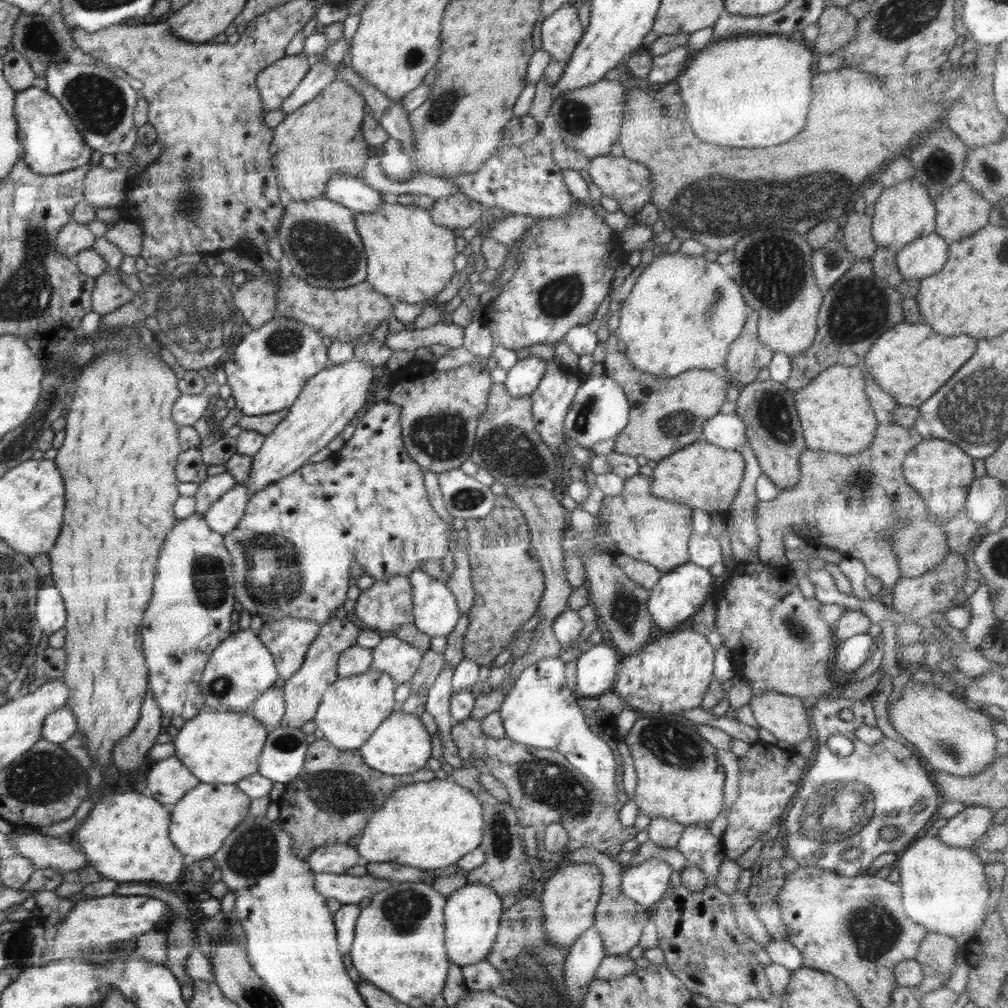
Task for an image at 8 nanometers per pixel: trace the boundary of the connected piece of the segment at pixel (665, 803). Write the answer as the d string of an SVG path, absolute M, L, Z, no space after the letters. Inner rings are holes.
M646 713L650 718L639 718L624 738L637 774L634 803L639 814L650 819L673 820L684 826L712 823L724 805L725 773L717 758L718 748L704 740L682 713Z

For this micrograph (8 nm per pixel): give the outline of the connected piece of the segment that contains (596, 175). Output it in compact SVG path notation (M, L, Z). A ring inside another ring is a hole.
M602 155L590 159L585 166L586 172L590 174L590 180L599 186L604 196L616 199L620 204L620 209L629 216L636 217L642 207L650 202L653 191L653 179L651 170L642 162L636 162L626 157L613 157L612 155Z

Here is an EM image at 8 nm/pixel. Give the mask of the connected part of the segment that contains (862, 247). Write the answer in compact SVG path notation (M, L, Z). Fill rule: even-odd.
M855 212L846 218L842 228L842 243L856 261L870 260L878 248L871 235L871 221L871 217L865 213Z

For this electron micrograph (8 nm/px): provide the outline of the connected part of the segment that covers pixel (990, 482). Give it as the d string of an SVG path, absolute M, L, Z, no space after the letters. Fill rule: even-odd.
M983 475L976 477L965 496L967 515L984 529L985 524L1003 503L1003 482L1000 479Z

